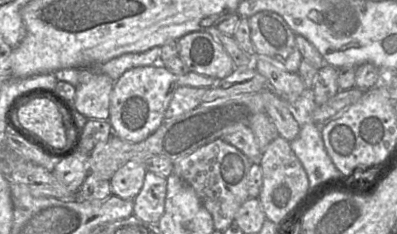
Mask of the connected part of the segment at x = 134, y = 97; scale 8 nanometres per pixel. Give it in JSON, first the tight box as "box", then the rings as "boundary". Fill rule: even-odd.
{"box":[109,64,221,142],"boundary":[[[163,64],[139,66],[128,69],[114,81],[110,95],[109,123],[113,135],[129,142],[140,142],[150,136],[164,121],[165,112],[174,91],[180,86],[210,88],[220,83],[221,79],[189,72],[177,75]]]}

